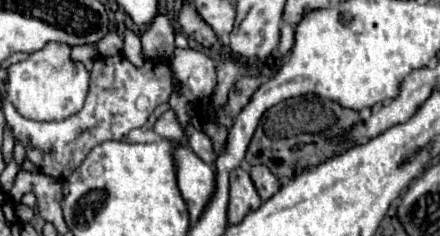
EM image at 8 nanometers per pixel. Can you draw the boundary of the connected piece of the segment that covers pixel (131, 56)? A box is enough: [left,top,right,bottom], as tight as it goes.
[124,32,144,68]

